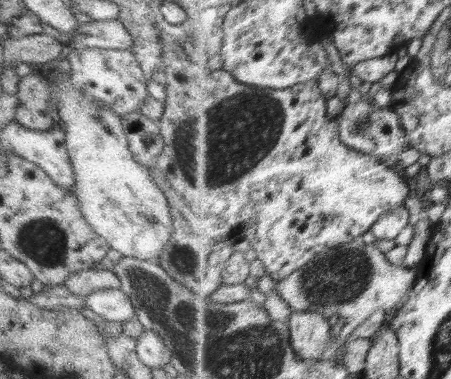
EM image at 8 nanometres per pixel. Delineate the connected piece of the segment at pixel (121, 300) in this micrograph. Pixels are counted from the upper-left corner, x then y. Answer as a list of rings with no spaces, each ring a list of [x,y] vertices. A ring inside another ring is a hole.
[[[120,289],[94,290],[83,297],[84,305],[107,322],[122,323],[135,319],[134,308]]]

